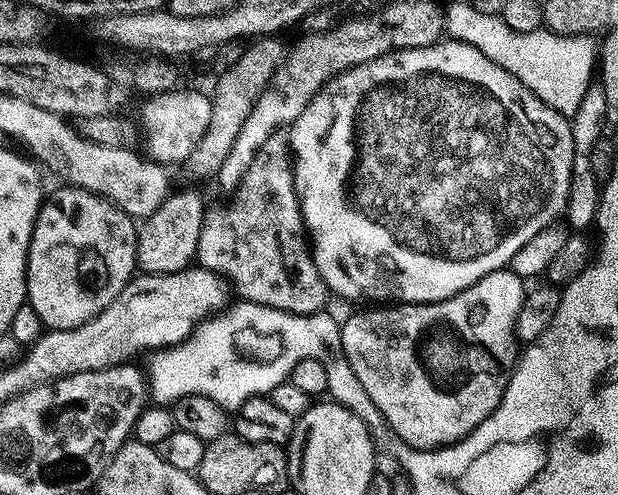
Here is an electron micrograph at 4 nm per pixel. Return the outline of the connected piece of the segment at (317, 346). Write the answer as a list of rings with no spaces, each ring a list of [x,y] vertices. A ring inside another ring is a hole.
[[[235,303],[205,319],[178,345],[163,348],[149,358],[148,390],[157,404],[171,405],[187,395],[201,395],[232,413],[247,399],[271,396],[298,361],[314,357],[314,361],[326,365],[327,394],[350,413],[359,415],[363,423],[372,420],[373,425],[379,424],[382,413],[370,401],[370,393],[362,389],[362,381],[354,377],[354,369],[350,369],[350,361],[342,351],[339,323],[323,313],[295,315],[257,303]]]

